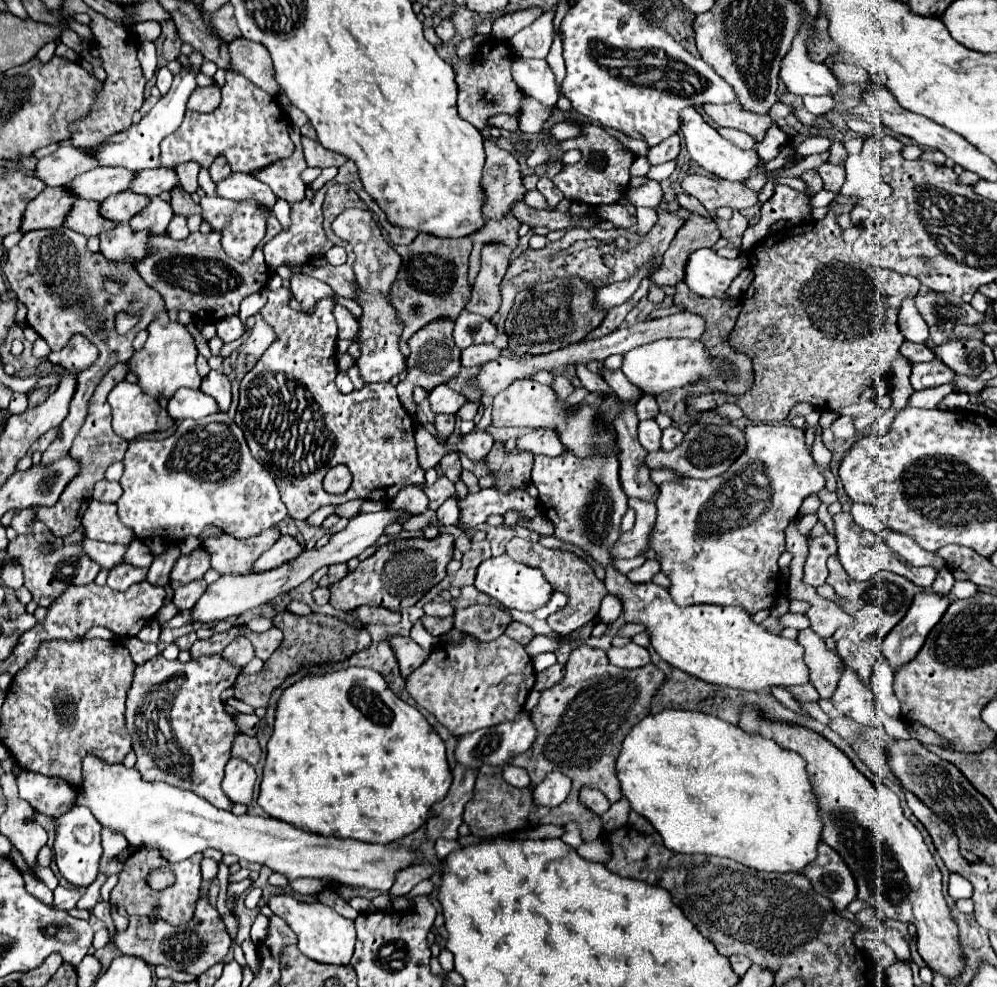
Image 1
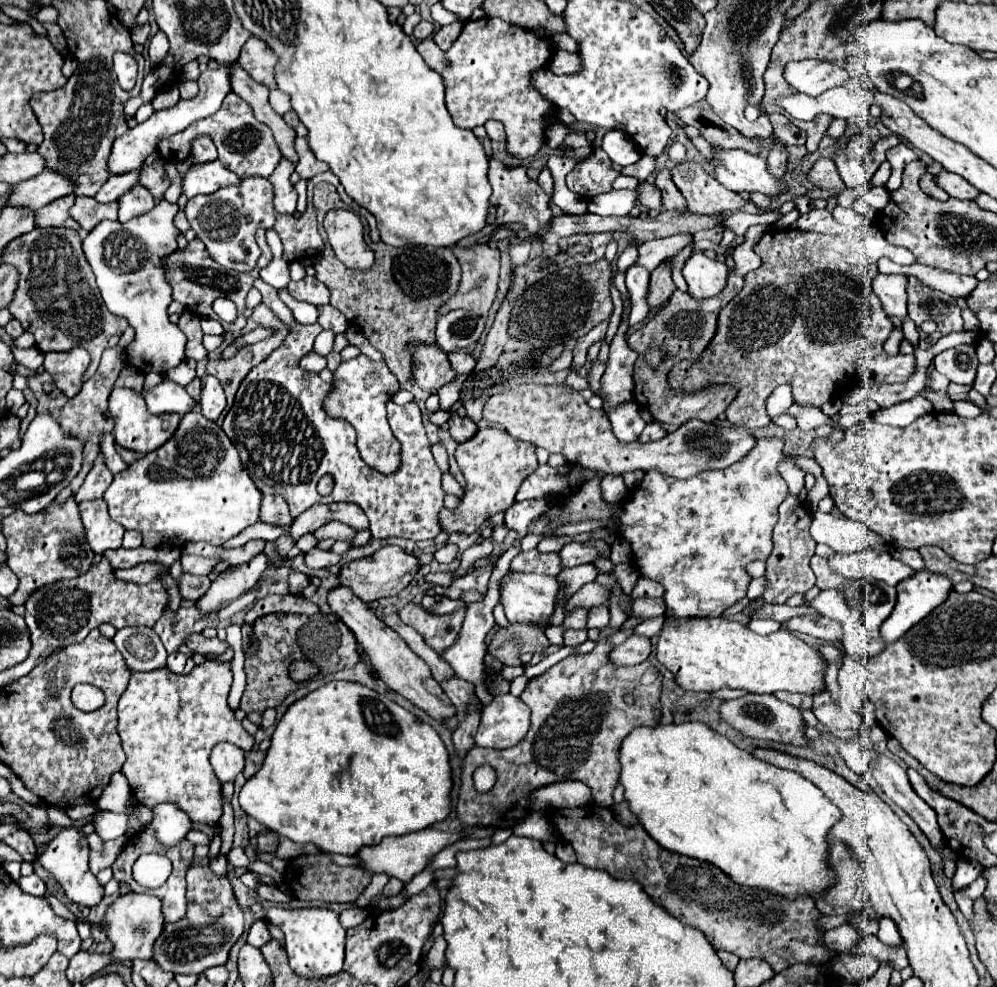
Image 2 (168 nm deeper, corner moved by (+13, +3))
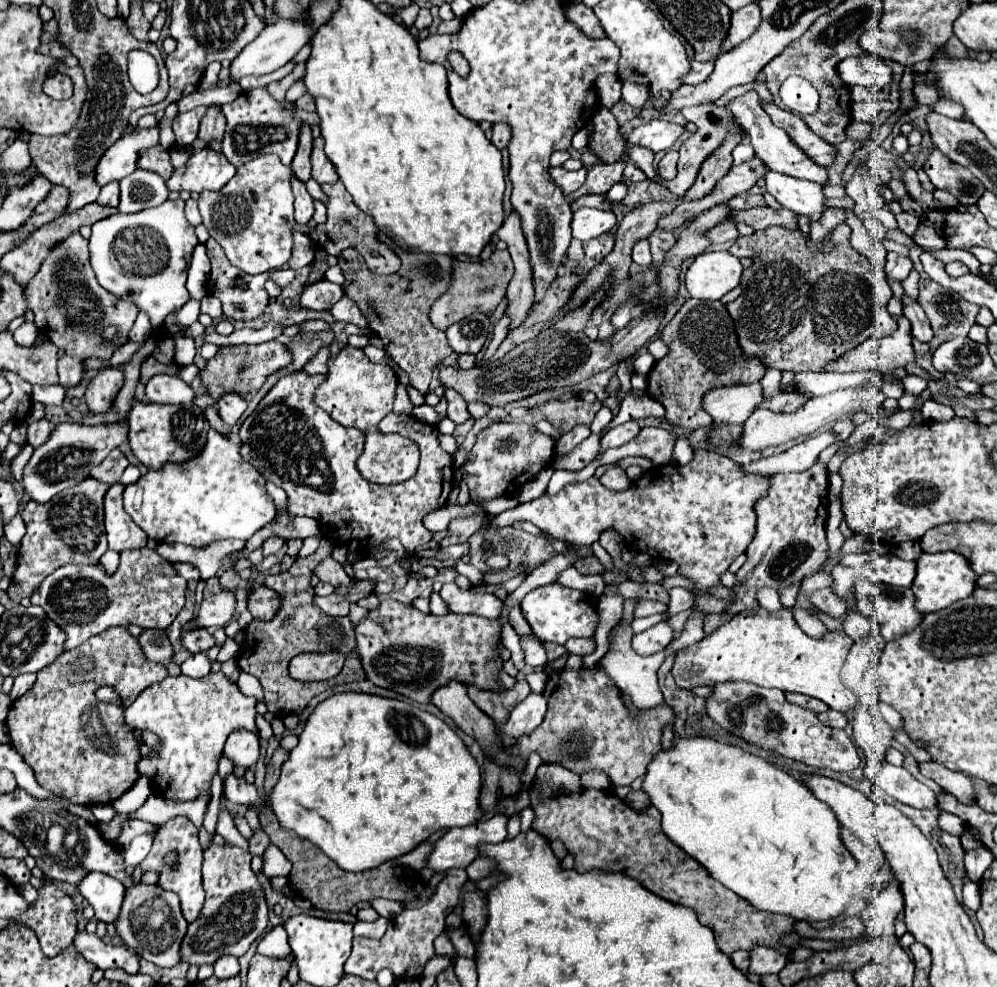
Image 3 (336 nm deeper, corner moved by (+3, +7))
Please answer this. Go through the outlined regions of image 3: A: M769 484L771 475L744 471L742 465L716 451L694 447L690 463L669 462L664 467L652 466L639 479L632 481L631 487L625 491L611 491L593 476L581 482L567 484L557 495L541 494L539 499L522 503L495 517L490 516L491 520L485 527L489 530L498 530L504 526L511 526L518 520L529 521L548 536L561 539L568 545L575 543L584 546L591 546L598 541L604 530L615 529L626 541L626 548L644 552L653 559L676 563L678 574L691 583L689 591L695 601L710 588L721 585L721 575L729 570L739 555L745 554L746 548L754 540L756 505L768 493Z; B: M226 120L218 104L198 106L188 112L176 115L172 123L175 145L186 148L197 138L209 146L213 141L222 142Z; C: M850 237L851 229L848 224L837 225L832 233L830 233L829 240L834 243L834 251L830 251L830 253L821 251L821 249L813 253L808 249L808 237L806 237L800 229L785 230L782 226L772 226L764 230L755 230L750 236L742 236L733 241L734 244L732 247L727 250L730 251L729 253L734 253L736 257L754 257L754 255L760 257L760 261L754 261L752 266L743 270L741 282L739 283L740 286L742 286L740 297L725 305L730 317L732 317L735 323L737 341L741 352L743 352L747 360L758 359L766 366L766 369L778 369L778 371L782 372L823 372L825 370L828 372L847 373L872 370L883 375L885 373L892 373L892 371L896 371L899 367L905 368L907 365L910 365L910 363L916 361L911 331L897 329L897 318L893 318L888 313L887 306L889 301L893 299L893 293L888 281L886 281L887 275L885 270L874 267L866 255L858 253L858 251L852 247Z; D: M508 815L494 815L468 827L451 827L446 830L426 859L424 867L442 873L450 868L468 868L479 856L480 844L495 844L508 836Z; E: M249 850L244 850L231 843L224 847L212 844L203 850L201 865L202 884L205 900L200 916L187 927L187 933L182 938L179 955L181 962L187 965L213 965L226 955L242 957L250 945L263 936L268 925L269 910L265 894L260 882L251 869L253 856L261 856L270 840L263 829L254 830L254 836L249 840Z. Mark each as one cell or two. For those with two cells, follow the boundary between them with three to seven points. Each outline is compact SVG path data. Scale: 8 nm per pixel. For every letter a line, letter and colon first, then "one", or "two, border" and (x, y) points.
A: one
B: two, border (211, 106), (200, 120), (197, 137)
C: two, border (897, 330), (881, 337), (870, 336), (830, 362), (826, 369)
D: one
E: one

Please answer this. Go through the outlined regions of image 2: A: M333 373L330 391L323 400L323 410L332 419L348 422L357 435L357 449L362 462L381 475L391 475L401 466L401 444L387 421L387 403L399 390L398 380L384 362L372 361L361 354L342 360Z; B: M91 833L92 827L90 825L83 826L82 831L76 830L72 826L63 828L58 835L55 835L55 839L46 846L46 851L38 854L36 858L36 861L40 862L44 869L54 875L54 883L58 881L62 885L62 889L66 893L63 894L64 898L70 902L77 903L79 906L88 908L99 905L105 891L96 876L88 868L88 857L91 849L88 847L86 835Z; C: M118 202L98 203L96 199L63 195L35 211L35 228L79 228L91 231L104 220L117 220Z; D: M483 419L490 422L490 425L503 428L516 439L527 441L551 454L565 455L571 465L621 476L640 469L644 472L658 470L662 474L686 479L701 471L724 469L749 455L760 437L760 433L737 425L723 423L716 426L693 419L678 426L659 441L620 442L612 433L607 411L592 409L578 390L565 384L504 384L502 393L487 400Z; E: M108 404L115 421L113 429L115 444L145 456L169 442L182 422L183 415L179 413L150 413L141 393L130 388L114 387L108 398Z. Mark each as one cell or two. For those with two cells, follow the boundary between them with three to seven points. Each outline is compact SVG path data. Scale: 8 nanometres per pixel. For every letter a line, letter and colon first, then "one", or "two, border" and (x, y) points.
A: one
B: one
C: two, border (76, 198), (69, 207), (68, 214), (79, 227)
D: one
E: one

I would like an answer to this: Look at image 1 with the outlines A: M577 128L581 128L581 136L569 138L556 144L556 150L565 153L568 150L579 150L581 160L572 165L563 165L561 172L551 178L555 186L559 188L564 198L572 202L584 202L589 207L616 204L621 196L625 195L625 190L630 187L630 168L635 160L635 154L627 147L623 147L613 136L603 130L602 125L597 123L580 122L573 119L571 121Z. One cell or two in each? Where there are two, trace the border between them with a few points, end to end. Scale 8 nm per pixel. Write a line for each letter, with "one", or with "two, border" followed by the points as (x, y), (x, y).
A: one

